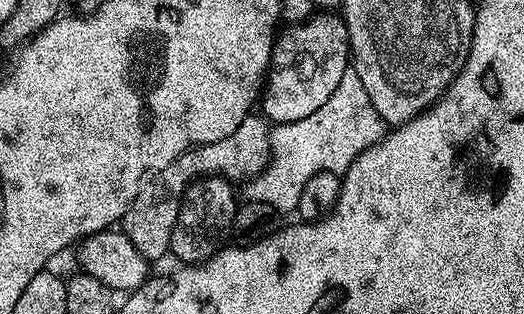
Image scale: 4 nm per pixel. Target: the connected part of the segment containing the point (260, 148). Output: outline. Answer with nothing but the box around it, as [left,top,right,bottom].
[121,113,271,261]

